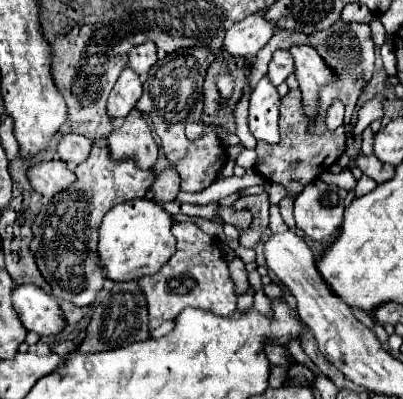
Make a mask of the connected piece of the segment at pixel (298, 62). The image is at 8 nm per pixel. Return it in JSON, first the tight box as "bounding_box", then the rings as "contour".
{"bounding_box":[289,46,335,116],"contour":[[[291,46],[289,48],[293,60],[295,60],[295,76],[299,82],[299,88],[303,92],[305,110],[309,116],[317,110],[317,92],[321,86],[335,80],[331,68],[321,60],[321,56],[311,46]]]}

